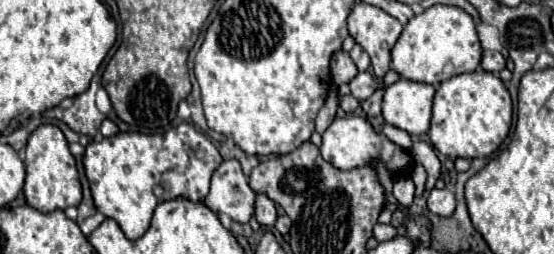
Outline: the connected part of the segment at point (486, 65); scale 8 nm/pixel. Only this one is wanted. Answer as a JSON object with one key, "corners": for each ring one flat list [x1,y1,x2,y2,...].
{"corners":[[483,51,481,67,489,73,499,73,501,69,505,69,505,59,499,51]]}

